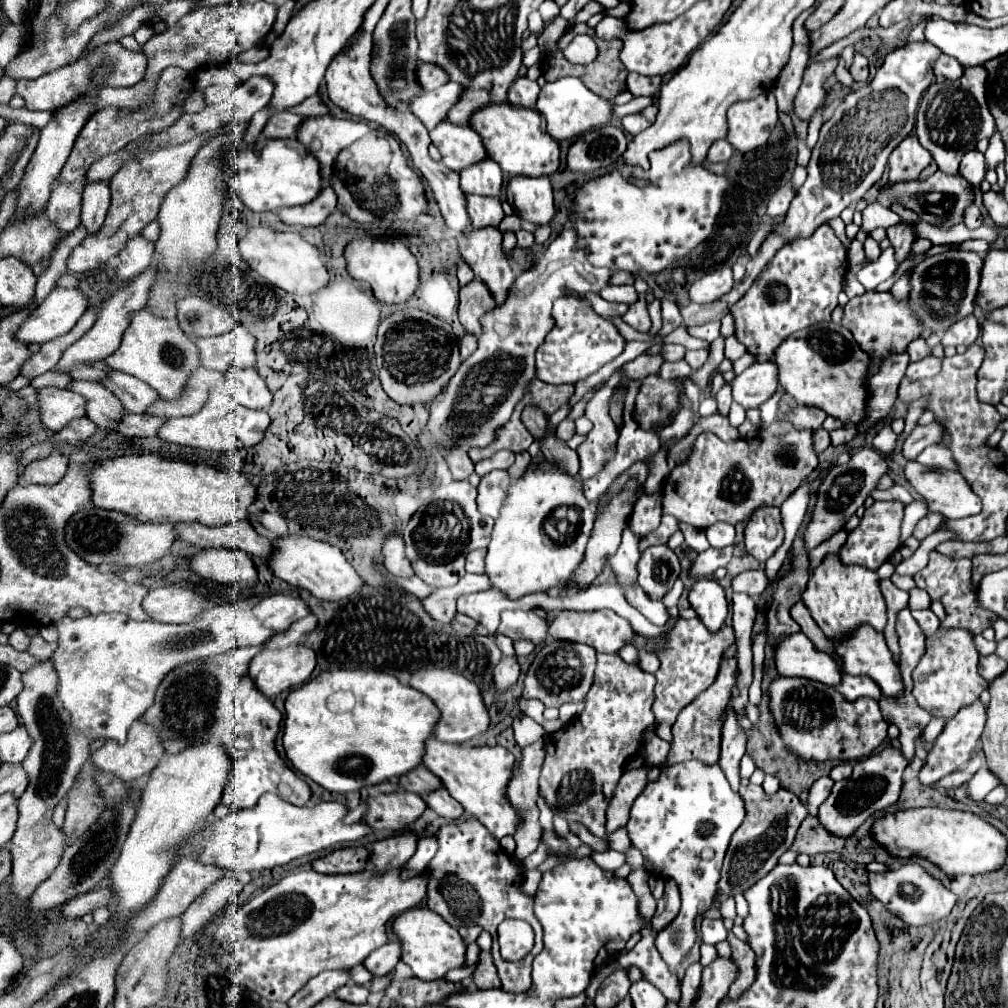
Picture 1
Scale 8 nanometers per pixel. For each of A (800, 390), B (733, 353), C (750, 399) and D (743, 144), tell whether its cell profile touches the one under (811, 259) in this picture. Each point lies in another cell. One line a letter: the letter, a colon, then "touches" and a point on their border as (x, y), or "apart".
A: touches (795, 332)
B: touches (740, 342)
C: touches (762, 362)
D: apart

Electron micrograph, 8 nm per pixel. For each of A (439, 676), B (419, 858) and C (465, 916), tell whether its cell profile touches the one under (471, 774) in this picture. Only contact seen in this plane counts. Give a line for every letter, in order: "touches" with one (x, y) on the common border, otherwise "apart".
A: touches (447, 742)
B: apart
C: touches (484, 826)

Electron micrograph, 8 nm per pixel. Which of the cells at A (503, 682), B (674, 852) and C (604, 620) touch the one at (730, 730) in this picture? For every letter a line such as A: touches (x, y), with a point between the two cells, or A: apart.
A: apart
B: touches (726, 778)
C: apart

